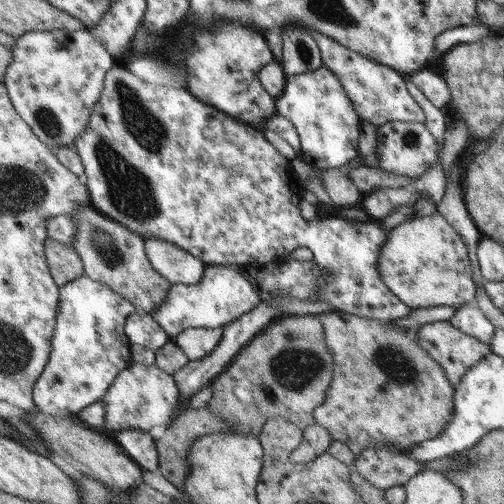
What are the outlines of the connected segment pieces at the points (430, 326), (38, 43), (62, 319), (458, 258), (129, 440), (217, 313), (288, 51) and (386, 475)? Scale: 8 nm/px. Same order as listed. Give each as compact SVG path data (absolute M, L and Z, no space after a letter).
M450 321L424 323L417 328L414 334L419 347L426 351L443 368L444 374L453 388L458 386L458 383L470 368L492 352L491 348L481 343L480 339L477 340L477 338L469 334L464 334L464 332L456 329Z
M88 29L83 31L34 31L15 40L13 59L8 65L4 84L14 108L22 120L27 121L36 136L53 153L61 147L70 147L87 130L96 104L105 90L105 77L116 62L103 44L92 38Z
M84 274L79 279L59 287L58 306L48 362L32 387L32 400L39 411L56 418L77 417L82 409L100 401L112 383L134 362L132 341L127 337L126 320L138 306L100 281Z
M440 213L426 217L412 217L393 227L382 248L379 264L379 276L383 282L404 304L409 305L412 309L442 305L460 307L463 304L470 304L474 300L476 288L472 282L472 264L468 258L468 248L466 248L462 236Z
M130 428L117 432L114 439L141 469L154 472L159 468L159 456L155 445L156 432Z
M205 265L202 278L196 284L172 283L165 299L150 316L162 327L170 340L174 340L178 334L189 328L222 329L260 303L256 292L237 268Z
M298 27L279 31L283 41L283 59L280 61L286 75L315 71L321 65L319 46L310 34Z
M375 448L363 450L354 462L354 470L382 490L404 486L422 471L423 466L424 461L410 458L406 452L395 453L388 449Z

